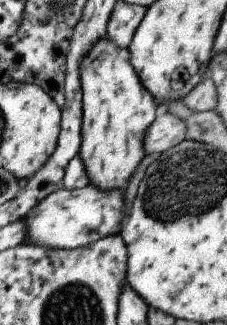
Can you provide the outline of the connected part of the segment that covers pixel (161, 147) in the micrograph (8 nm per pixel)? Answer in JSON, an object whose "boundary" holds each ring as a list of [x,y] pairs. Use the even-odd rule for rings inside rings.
{"boundary":[[[159,110],[156,119],[147,126],[145,136],[143,136],[143,152],[145,155],[150,153],[163,153],[169,148],[176,146],[184,140],[186,134],[186,124],[179,120],[177,116],[169,114],[164,110]]]}

